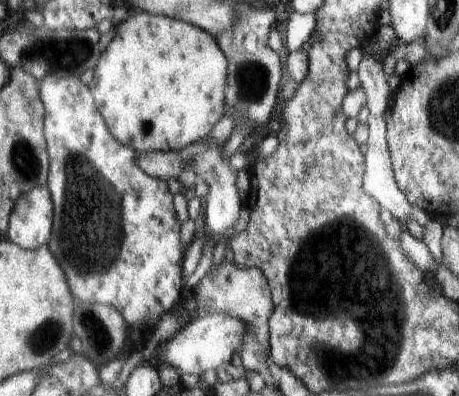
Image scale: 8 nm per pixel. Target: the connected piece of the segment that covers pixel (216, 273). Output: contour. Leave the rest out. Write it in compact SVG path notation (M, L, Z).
M223 259L219 266L208 270L195 293L199 314L227 313L240 318L262 343L268 342L268 320L273 312L273 303L268 282L259 269L241 268L233 261Z

